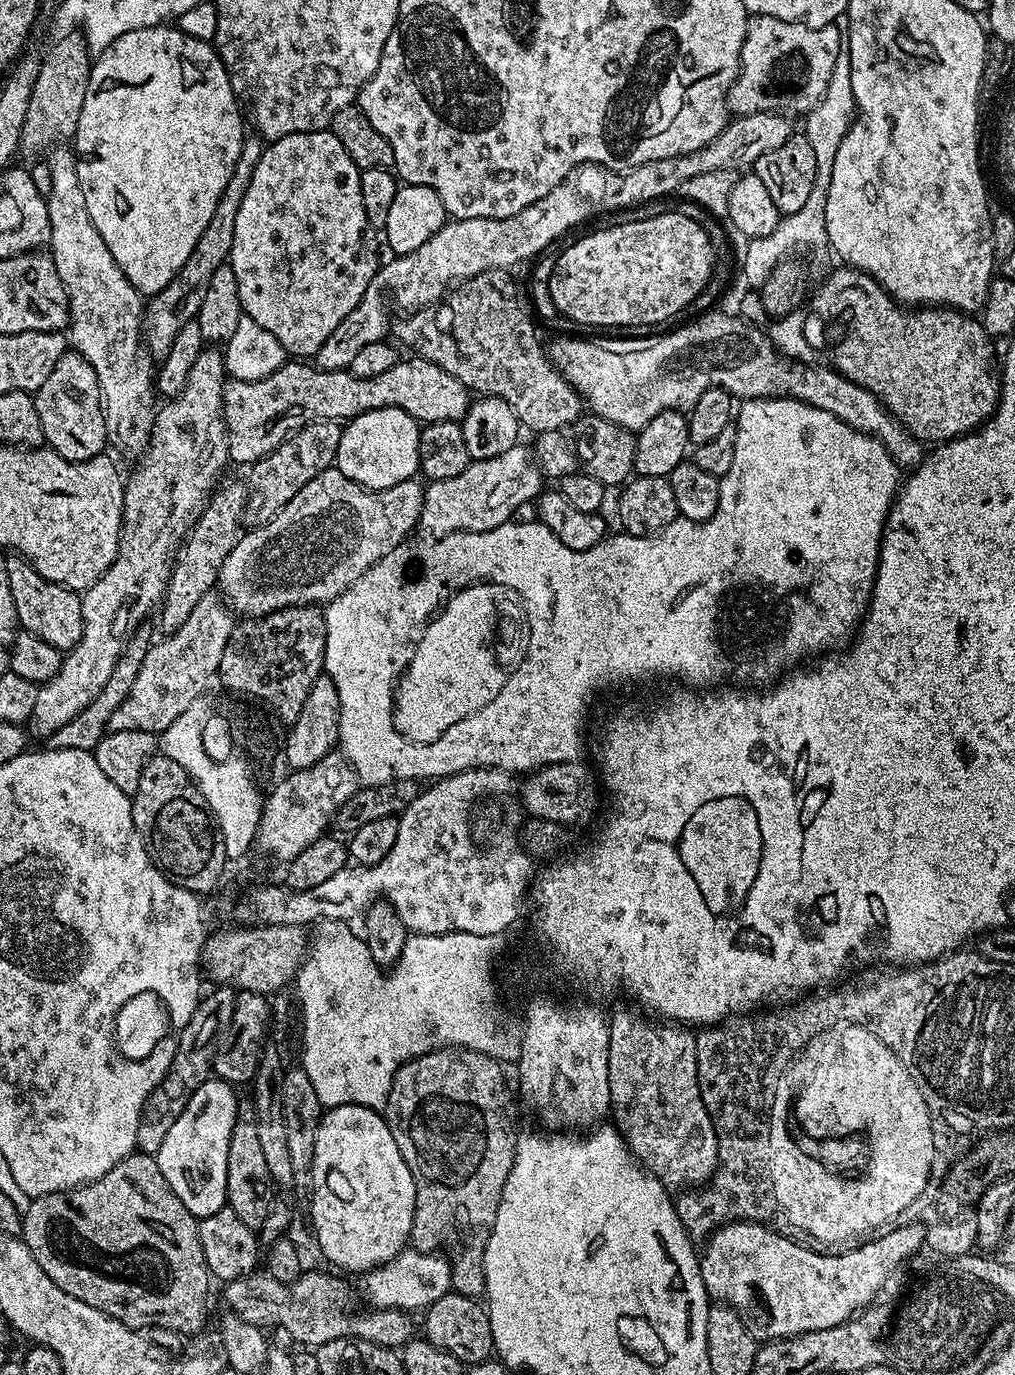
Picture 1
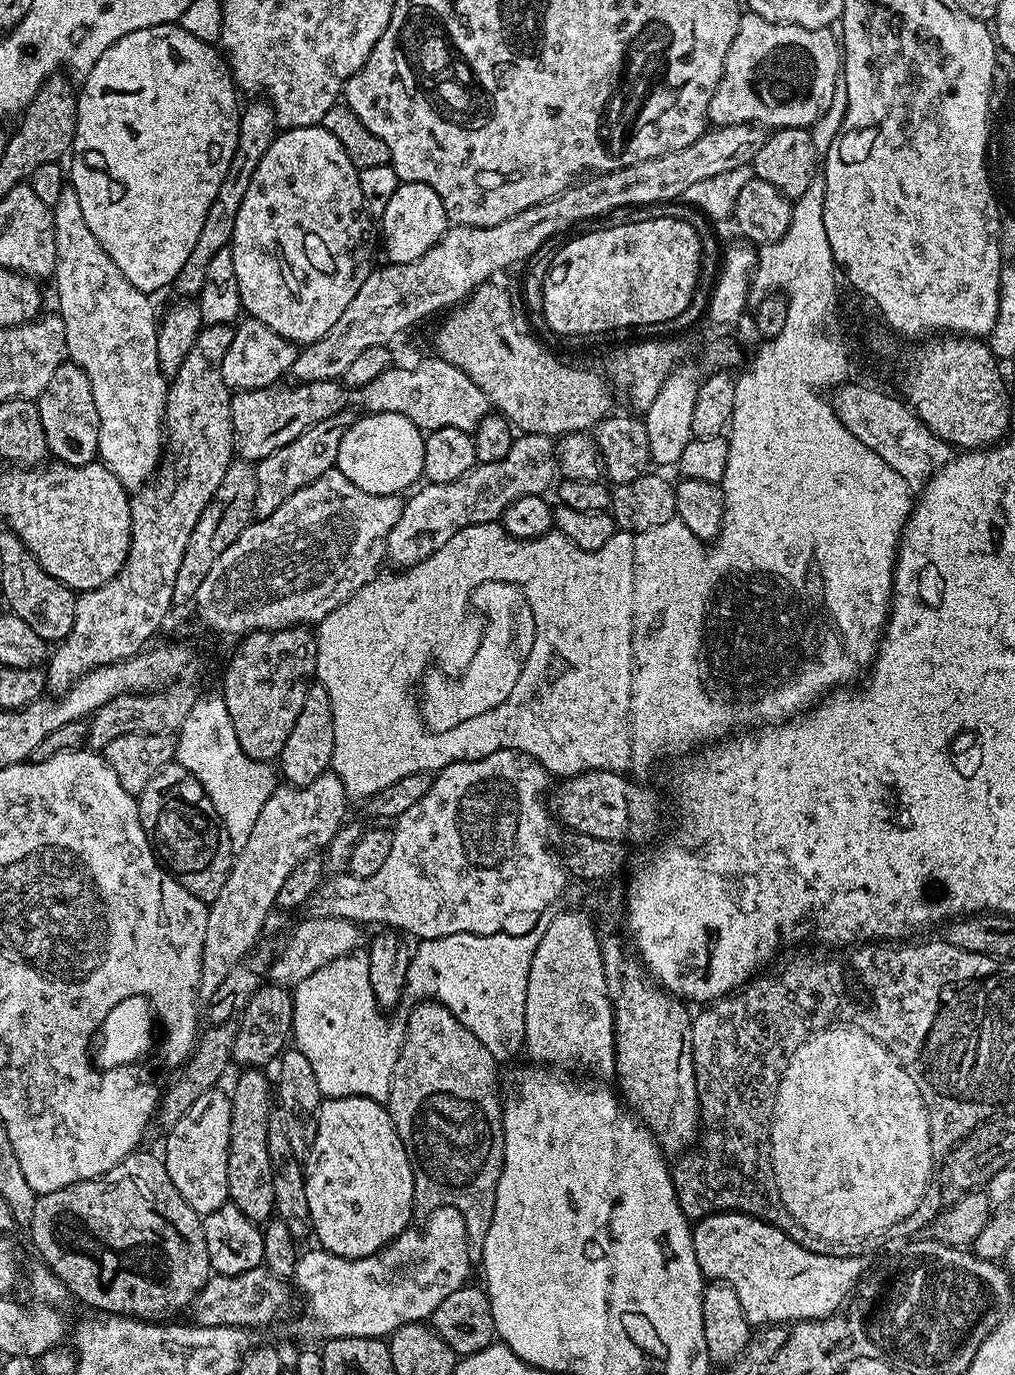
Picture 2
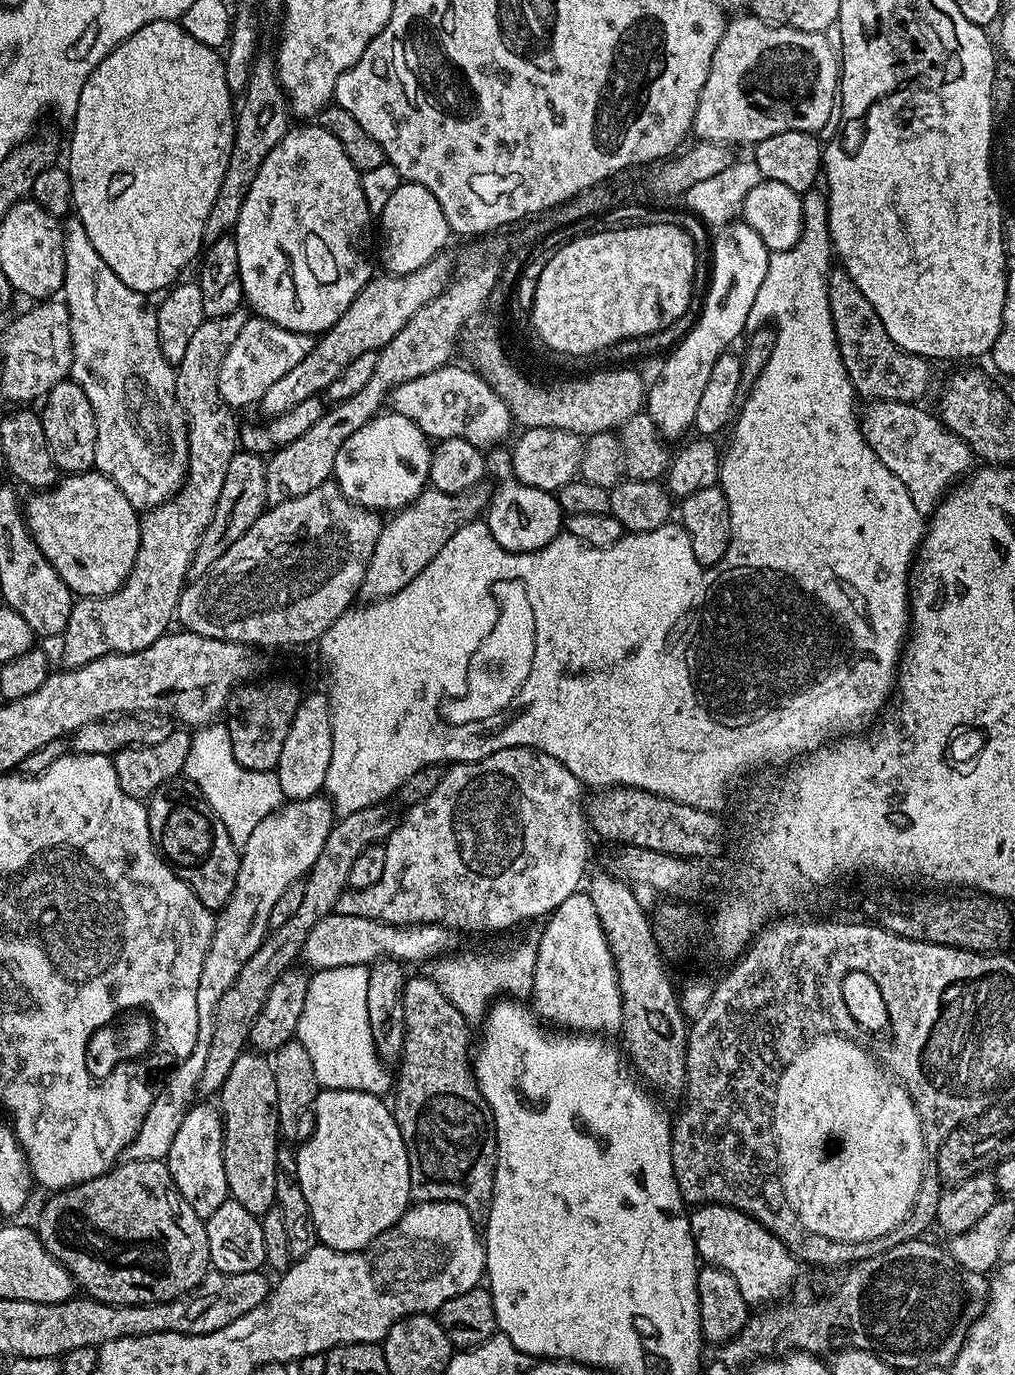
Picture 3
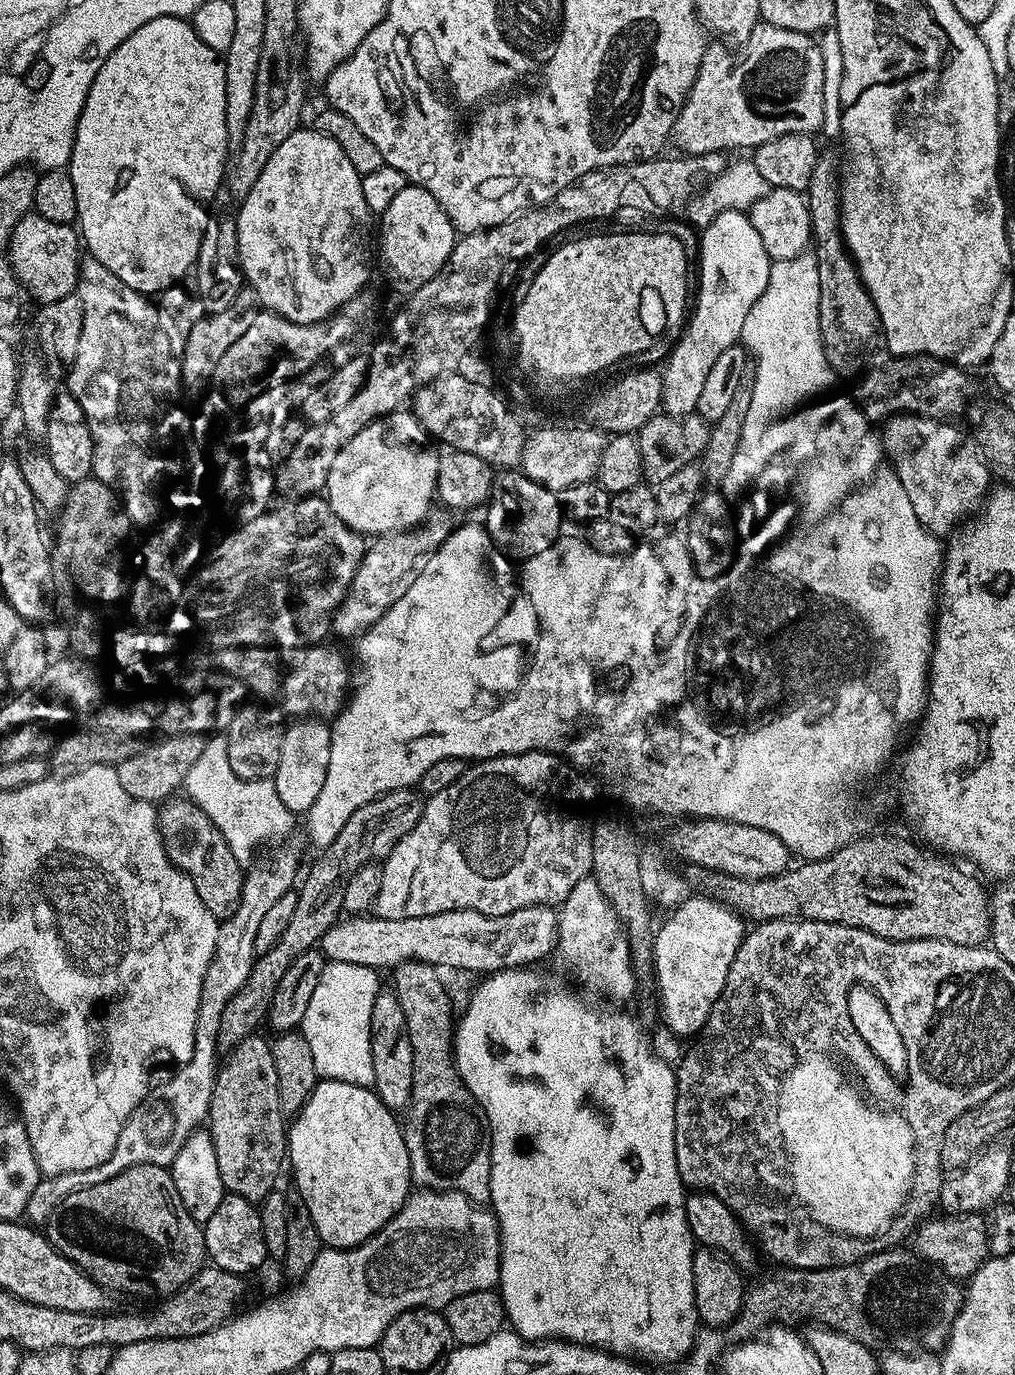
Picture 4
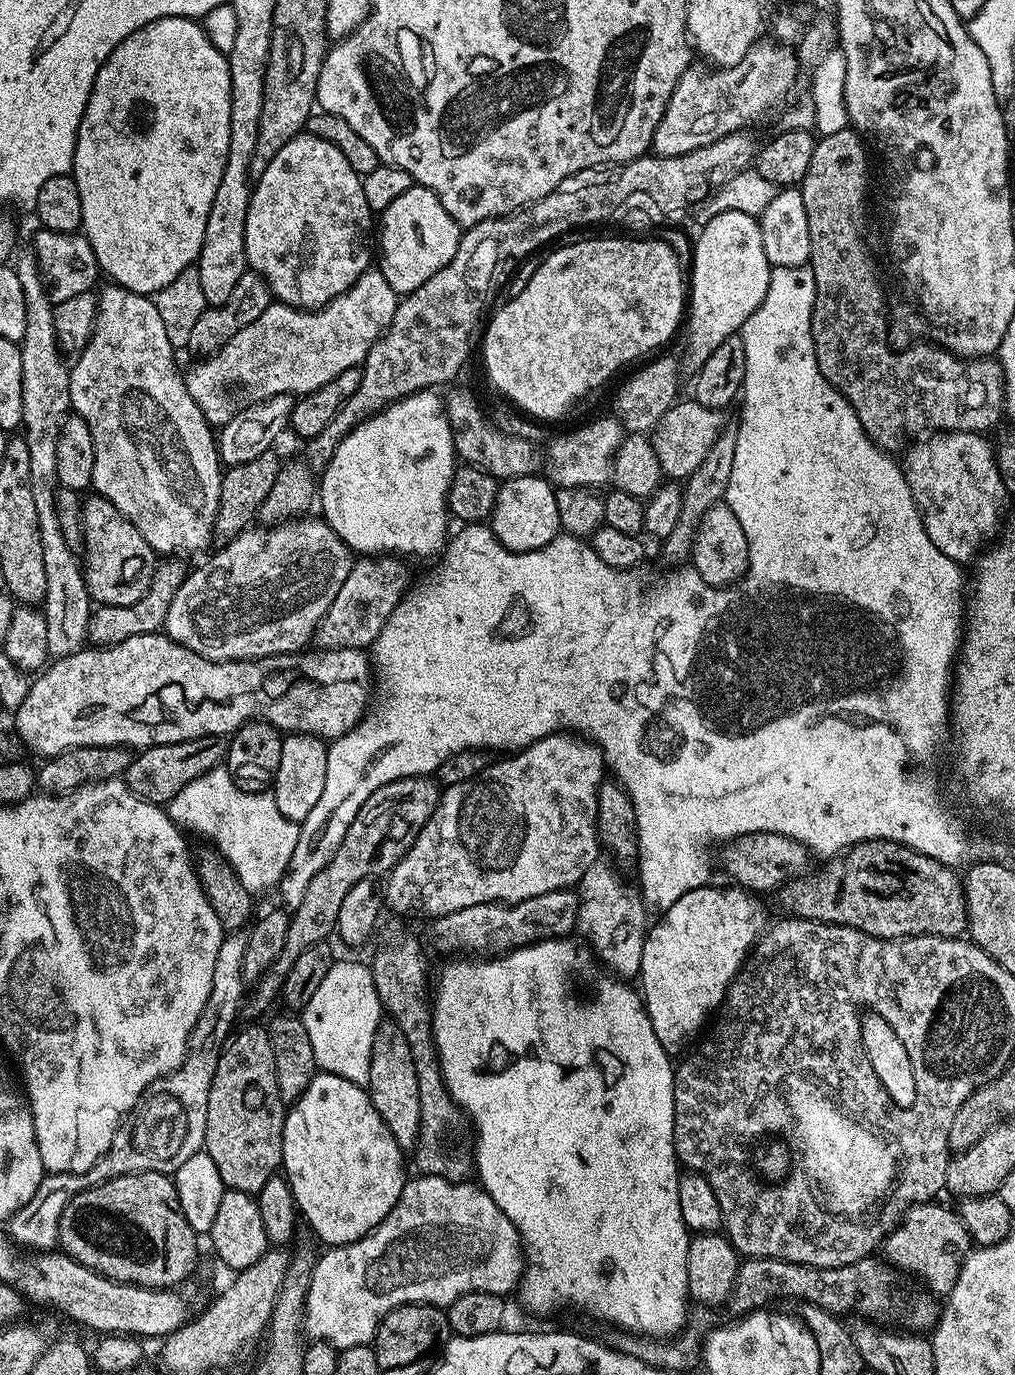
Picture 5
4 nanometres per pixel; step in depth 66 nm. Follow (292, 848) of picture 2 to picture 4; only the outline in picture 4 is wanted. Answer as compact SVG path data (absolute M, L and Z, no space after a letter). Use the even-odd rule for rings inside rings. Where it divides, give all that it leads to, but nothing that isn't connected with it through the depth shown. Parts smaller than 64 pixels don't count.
M284 860L271 872L268 868L253 867L245 875L242 886L242 902L238 902L238 910L229 920L220 921L218 942L214 946L214 958L206 970L206 978L202 984L202 998L198 1002L198 1022L194 1030L194 1054L190 1062L179 1065L175 1069L172 1080L165 1084L157 1083L151 1089L138 1107L130 1114L130 1118L122 1126L122 1134L118 1134L118 1142L106 1158L98 1166L85 1172L67 1172L61 1176L46 1176L40 1185L30 1194L30 1202L26 1213L27 1219L33 1225L47 1225L50 1214L70 1194L79 1188L98 1186L98 1182L106 1182L122 1170L130 1170L134 1166L149 1164L168 1168L174 1158L178 1158L178 1150L186 1146L192 1133L197 1131L208 1119L208 1107L214 1090L216 1073L218 1071L218 1026L222 1022L222 1010L226 1010L226 1002L242 990L242 986L250 978L252 966L258 956L256 939L258 938L258 925L274 902L283 892L289 891L290 884L284 881L284 875L291 870L292 864ZM217 1056L217 1060L216 1060ZM157 1087L157 1088L156 1088ZM32 1220L33 1221L32 1221Z

